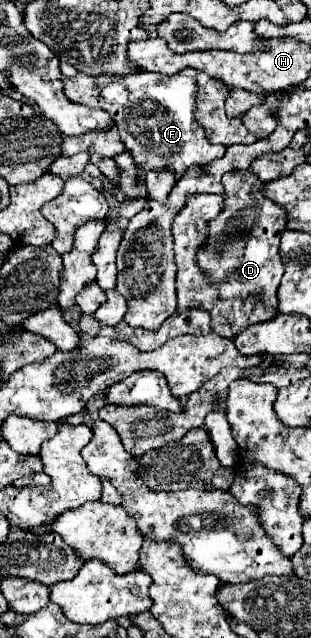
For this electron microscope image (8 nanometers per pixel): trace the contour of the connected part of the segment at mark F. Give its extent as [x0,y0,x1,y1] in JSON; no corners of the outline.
[64,68,226,180]

